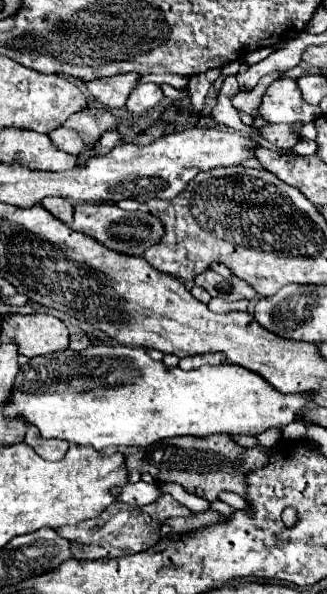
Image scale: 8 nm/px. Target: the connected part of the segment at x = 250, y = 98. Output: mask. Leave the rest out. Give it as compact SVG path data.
M275 73L275 75L269 75L269 77L265 75L265 79L261 79L261 85L257 85L251 93L241 91L239 95L235 95L233 105L235 105L237 109L243 109L245 113L249 113L249 115L253 117L255 111L257 111L257 107L259 107L259 103L261 103L261 97L263 97L263 93L265 93L265 89L267 89L267 83L269 83L269 81L275 81L279 75L281 75L281 73Z

